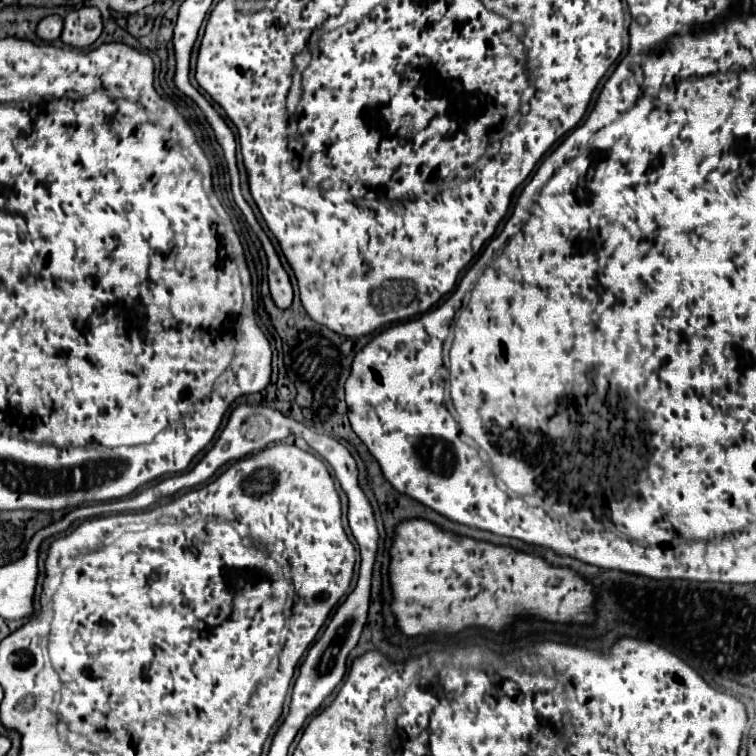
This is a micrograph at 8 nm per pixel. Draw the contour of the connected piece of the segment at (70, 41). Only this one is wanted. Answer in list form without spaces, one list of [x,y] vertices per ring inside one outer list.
[[[83,6],[65,16],[65,28],[61,40],[67,46],[87,48],[101,36],[102,31],[103,21],[99,8]]]

